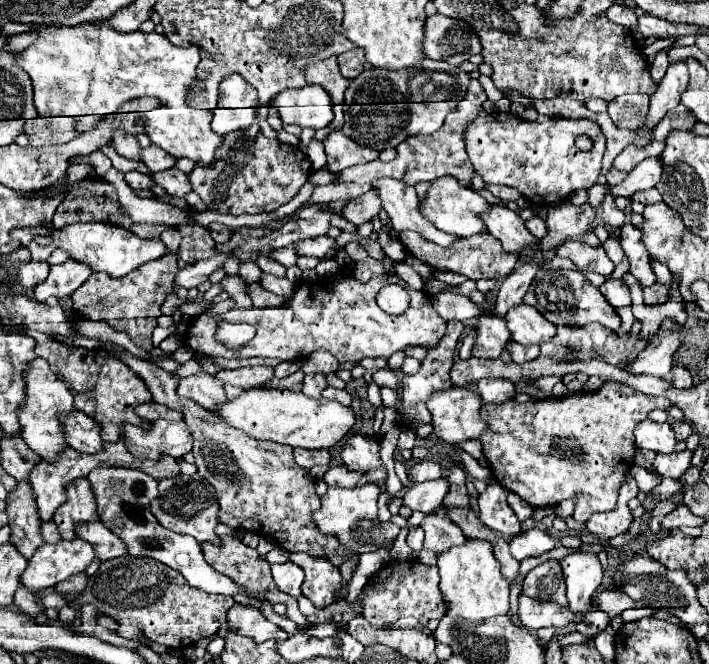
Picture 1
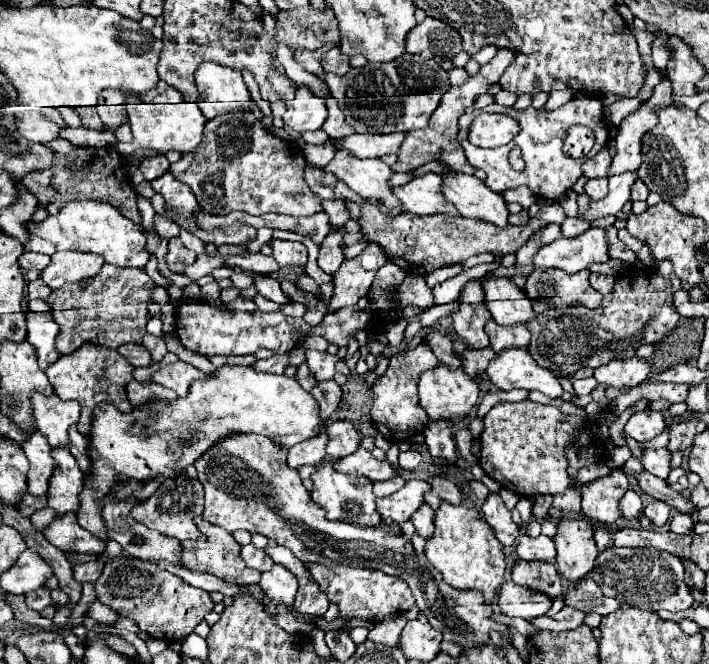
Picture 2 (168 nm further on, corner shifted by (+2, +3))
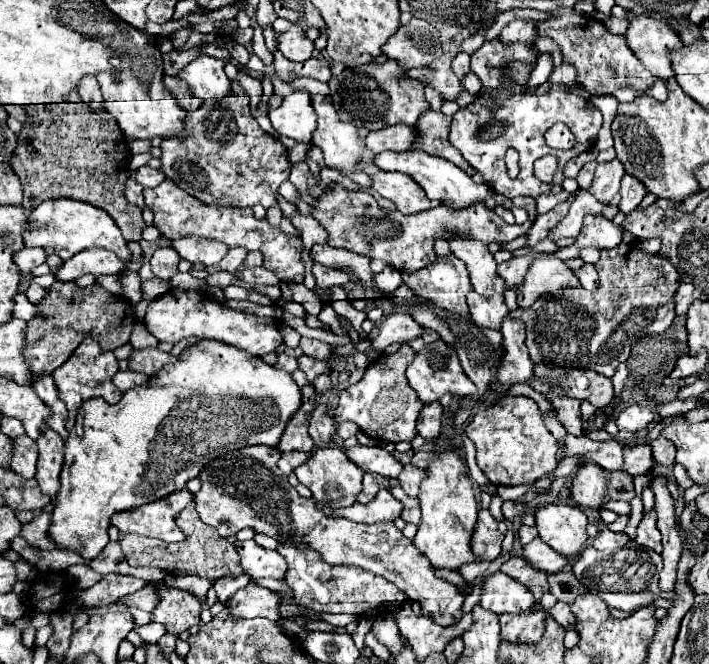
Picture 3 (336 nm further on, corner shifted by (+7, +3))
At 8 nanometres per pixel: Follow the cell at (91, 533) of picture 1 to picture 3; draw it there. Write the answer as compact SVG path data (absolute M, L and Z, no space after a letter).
M42 512L42 514L38 514L32 522L28 522L28 524L22 526L22 536L24 536L32 546L36 546L36 548L40 548L40 550L54 550L54 548L58 548L58 546L56 546L54 540L50 538L48 530L50 530L50 512Z

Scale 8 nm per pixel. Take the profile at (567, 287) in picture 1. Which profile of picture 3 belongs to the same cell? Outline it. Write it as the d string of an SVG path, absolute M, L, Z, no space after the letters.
M544 258L534 260L530 266L522 288L518 288L518 306L528 308L532 306L542 294L562 290L562 288L580 288L580 282L572 268L568 268L558 258Z

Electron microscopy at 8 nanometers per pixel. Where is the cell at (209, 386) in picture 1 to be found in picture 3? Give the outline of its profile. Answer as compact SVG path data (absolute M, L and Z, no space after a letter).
M144 348L144 350L134 350L128 362L134 372L156 376L166 364L176 362L176 358L172 354L158 350L158 348Z

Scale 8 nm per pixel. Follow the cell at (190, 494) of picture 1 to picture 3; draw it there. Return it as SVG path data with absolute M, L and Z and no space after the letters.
M182 488L182 490L176 490L174 494L170 494L162 500L150 502L146 506L118 512L118 514L114 514L114 518L110 522L122 534L136 532L140 536L158 538L164 542L182 542L184 534L176 524L176 516L190 502L194 502L192 492Z

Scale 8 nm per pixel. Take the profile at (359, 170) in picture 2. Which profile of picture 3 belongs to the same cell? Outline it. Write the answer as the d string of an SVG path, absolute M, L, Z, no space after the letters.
M320 94L312 96L312 106L314 106L316 114L318 114L318 128L312 134L312 142L322 148L324 164L328 168L334 168L338 172L358 172L360 162L372 162L374 154L366 148L364 140L356 134L354 124L340 122L340 118L338 118L332 102L330 102L330 96L320 96Z

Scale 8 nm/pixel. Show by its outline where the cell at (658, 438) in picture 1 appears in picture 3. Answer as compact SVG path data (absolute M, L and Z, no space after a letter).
M626 406L616 418L620 432L640 432L648 428L652 422L654 422L654 412L644 406Z

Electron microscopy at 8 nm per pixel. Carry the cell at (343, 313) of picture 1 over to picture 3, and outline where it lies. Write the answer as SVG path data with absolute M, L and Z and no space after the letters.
M172 288L164 296L160 296L160 300L150 302L144 320L146 320L146 328L160 342L170 342L170 344L176 344L176 342L192 338L192 336L196 340L210 338L210 340L220 340L224 344L232 344L254 356L264 356L268 352L274 352L274 348L278 348L282 344L280 324L276 318L266 318L266 316L262 318L256 314L244 314L244 312L230 310L220 302L204 298L196 290L184 292L184 290Z

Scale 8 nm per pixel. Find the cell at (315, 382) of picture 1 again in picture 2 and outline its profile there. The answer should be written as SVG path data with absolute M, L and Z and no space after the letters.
M305 350L307 354L307 364L309 370L315 374L317 382L325 382L329 378L333 378L335 374L335 364L337 364L337 356L329 354L329 352L319 352L319 350Z

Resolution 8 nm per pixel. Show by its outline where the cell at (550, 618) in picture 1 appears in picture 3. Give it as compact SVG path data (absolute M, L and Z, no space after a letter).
M496 572L484 580L480 606L490 612L526 612L534 604L536 598L530 594L530 590L526 590L526 586L506 576L504 572Z

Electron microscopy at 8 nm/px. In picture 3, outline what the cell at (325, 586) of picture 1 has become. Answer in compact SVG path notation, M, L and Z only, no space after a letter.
M254 540L236 542L238 554L240 554L240 566L244 568L244 574L250 574L254 580L258 578L274 578L284 580L286 578L286 560L276 550L266 550L258 546Z

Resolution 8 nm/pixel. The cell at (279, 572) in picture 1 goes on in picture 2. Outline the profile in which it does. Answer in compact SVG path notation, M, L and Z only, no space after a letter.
M273 566L271 570L261 574L261 580L257 584L265 596L263 606L269 616L277 616L277 606L285 604L287 608L293 606L295 594L297 594L297 582L295 576L291 576L289 570L283 570L283 566Z

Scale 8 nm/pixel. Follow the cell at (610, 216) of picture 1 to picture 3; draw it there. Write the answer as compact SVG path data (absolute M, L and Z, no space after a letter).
M588 162L582 170L580 170L580 174L578 174L578 184L580 184L580 188L582 190L588 190L590 188L590 184L592 184L592 176L594 176L594 168L596 168L596 162Z

